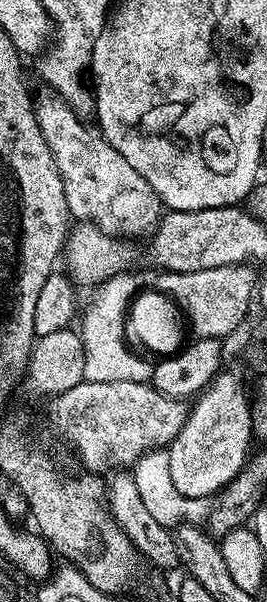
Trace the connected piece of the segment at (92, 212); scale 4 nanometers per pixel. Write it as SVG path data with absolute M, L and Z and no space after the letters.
M52 93L50 100L45 99L42 94L35 100L36 119L42 129L42 137L46 137L46 145L58 165L58 173L62 177L62 185L66 189L66 205L69 216L73 220L92 223L107 235L113 237L124 237L120 235L148 235L151 236L162 222L162 204L158 193L150 189L146 177L118 153L102 132L99 126L91 122L83 123L80 120L81 112L72 104L67 103L60 95Z

